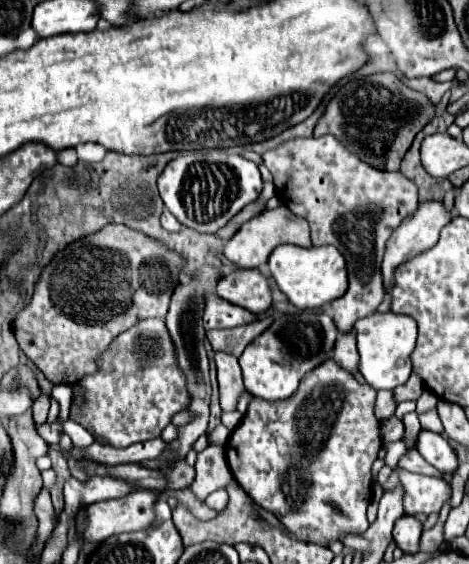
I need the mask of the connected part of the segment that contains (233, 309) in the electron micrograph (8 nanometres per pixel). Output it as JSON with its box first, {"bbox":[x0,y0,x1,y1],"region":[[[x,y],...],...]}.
{"bbox":[203,293,257,329],"region":[[[215,293],[205,301],[205,313],[203,313],[203,327],[209,329],[231,329],[239,325],[247,325],[257,321],[257,315],[249,313],[247,309],[241,309],[239,305],[233,305]]]}

